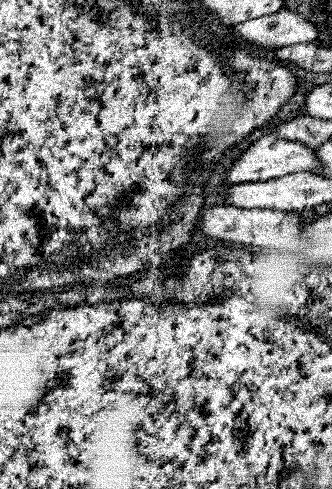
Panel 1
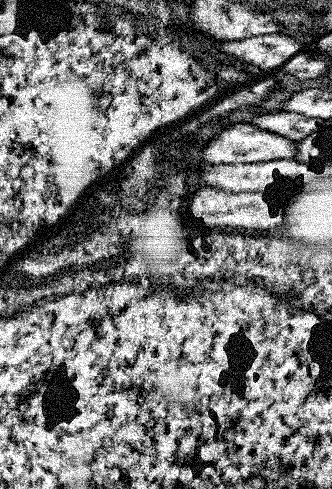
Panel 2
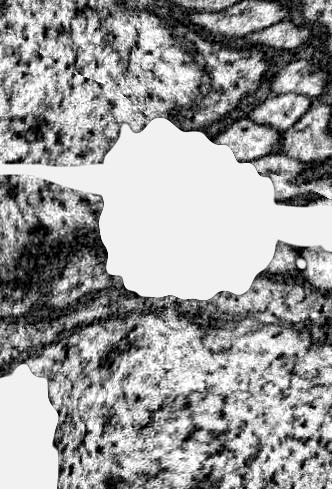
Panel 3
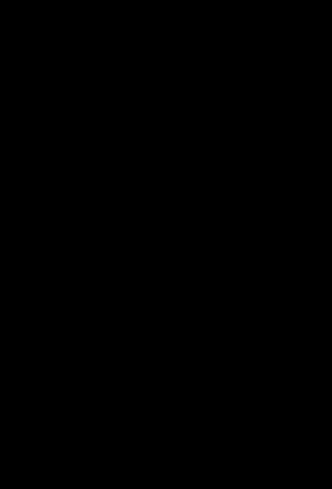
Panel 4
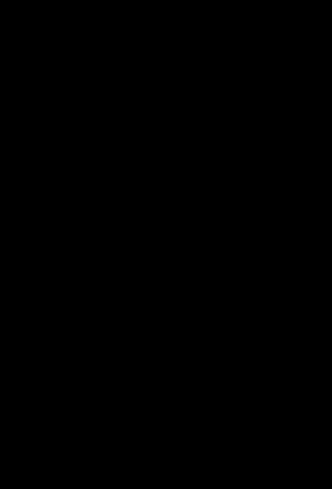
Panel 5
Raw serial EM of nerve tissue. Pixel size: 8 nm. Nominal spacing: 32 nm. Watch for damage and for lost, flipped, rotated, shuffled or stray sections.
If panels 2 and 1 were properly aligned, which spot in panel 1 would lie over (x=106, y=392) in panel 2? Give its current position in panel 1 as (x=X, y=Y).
(x=113, y=398)

